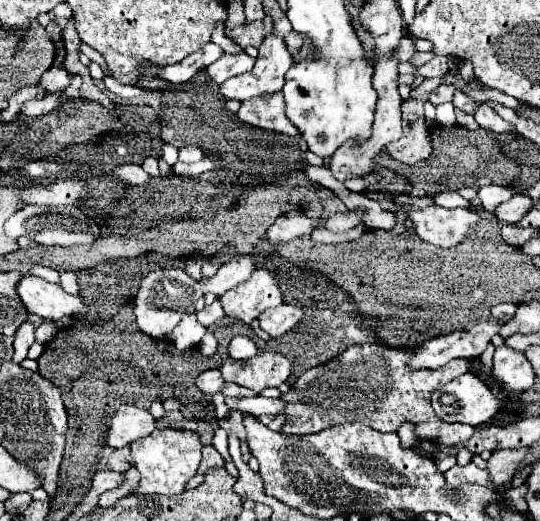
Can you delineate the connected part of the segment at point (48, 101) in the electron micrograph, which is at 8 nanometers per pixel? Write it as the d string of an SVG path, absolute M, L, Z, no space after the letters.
M47 92L41 100L31 100L27 102L23 108L21 108L21 114L23 116L29 116L29 118L35 118L35 116L43 116L43 114L49 114L61 100L61 94L63 92Z

